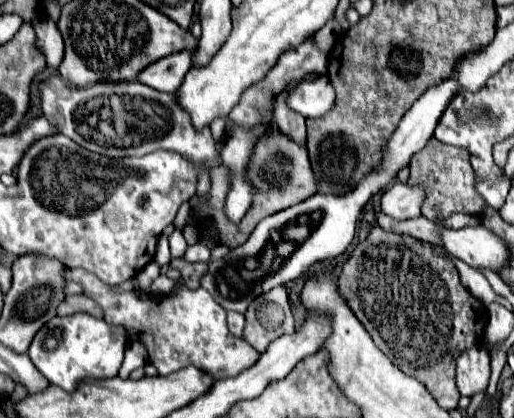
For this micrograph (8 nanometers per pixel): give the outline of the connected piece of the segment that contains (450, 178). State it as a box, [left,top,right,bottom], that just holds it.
[408,137,486,219]

